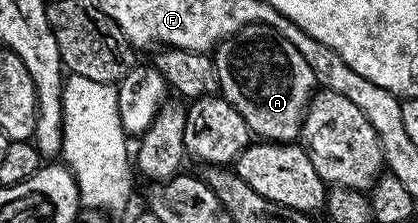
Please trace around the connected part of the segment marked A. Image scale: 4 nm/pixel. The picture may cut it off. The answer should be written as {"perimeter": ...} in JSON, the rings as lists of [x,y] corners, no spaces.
{"perimeter":[[[254,22],[237,31],[231,38],[224,38],[213,51],[218,93],[245,119],[245,124],[251,129],[256,139],[264,142],[295,142],[303,132],[303,117],[307,114],[307,105],[311,102],[311,95],[317,89],[315,73],[309,68],[309,60],[293,48],[289,40],[276,27],[262,22]]]}

